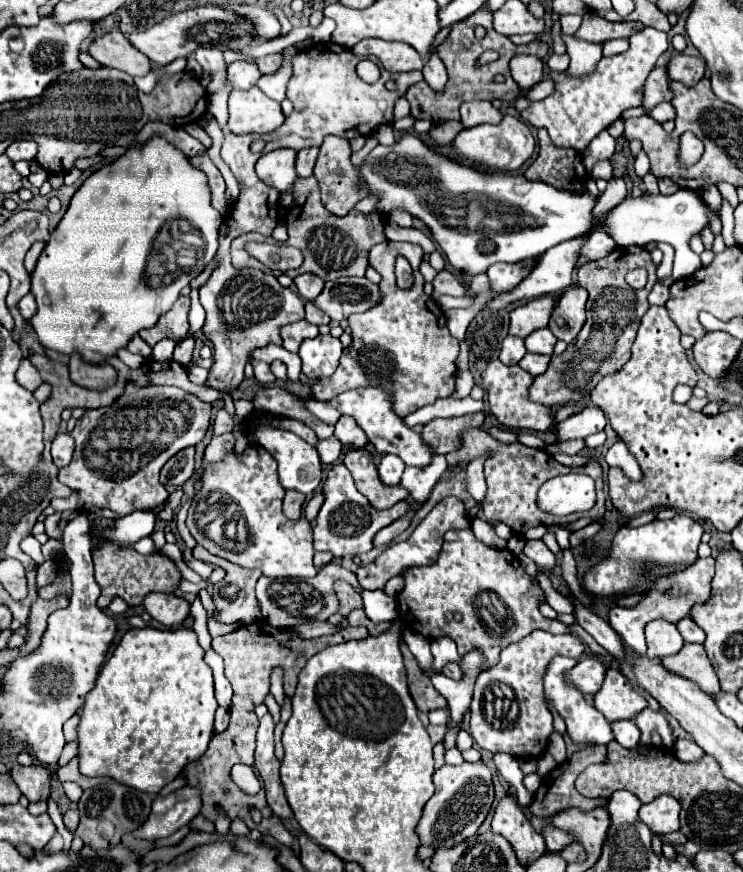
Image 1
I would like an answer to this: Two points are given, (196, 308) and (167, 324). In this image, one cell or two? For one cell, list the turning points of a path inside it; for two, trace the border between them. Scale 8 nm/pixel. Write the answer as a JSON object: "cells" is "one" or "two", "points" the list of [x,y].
{"cells":"two","points":[[181,338],[189,331],[190,326],[189,310],[191,305],[191,299],[189,296]]}

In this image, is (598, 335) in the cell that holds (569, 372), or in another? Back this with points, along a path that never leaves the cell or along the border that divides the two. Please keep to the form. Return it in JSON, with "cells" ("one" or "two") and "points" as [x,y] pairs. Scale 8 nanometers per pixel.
{"cells":"one","points":[[585,353]]}

